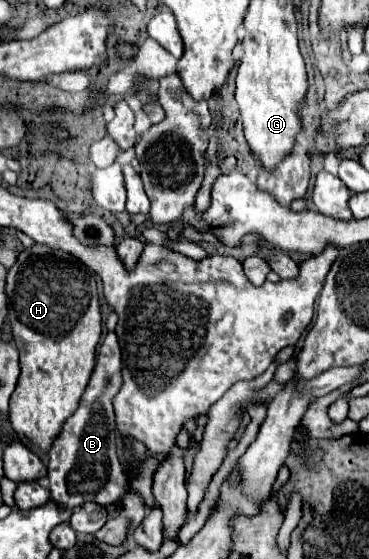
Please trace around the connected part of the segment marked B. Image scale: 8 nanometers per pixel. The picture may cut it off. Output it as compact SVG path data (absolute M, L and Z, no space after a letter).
M108 332L96 368L80 398L76 412L66 420L60 436L54 440L48 456L48 480L52 502L64 510L76 510L82 502L114 504L128 490L128 478L118 460L118 434L112 400L122 388L122 352L116 332Z

